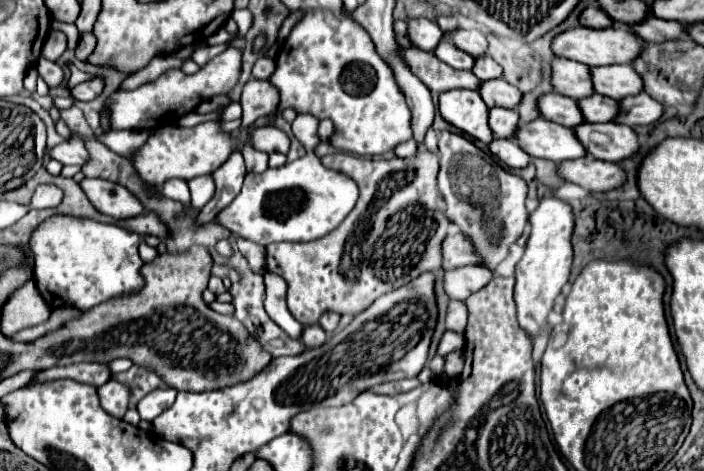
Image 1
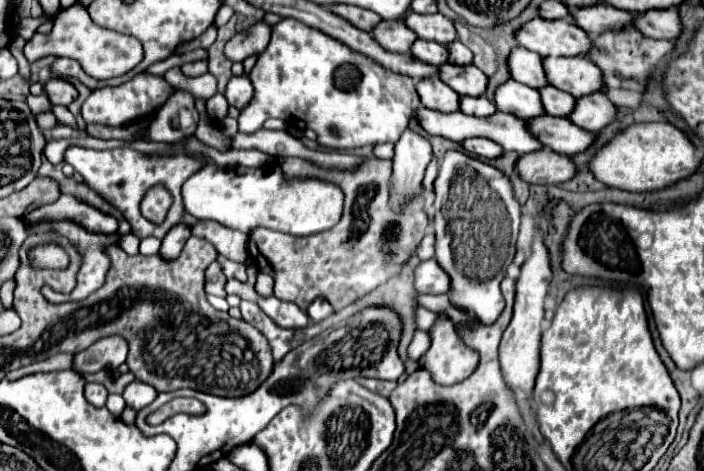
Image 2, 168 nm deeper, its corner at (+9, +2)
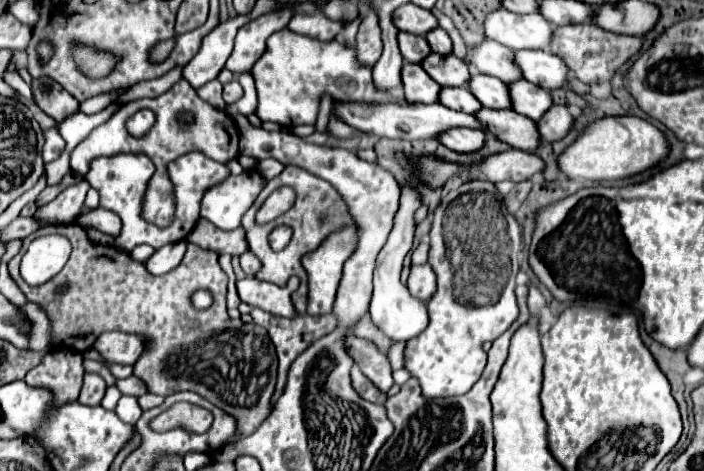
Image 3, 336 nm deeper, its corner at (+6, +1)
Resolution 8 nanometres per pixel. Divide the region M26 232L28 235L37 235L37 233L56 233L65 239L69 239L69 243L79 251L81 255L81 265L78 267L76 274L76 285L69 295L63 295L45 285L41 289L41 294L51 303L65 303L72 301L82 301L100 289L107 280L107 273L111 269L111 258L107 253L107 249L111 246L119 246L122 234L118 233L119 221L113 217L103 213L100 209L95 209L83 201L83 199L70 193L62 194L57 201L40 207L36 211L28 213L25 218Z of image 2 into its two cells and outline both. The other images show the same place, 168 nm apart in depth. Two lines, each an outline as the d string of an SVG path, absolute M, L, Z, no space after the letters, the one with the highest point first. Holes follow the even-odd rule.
M70 193L62 194L57 201L28 213L25 221L32 223L63 219L74 221L85 229L106 234L118 232L119 228L119 221L113 215L95 209L83 199Z
M44 220L44 221L36 221L32 223L26 222L25 224L27 236L28 235L37 235L37 233L56 233L61 237L65 237L65 239L69 239L69 243L79 251L79 255L81 255L81 265L78 267L78 271L76 274L76 285L69 295L63 295L64 293L59 293L52 289L51 287L45 285L41 289L41 294L43 297L47 299L47 301L51 303L65 303L72 301L82 301L82 299L87 299L87 297L91 296L91 293L95 293L97 289L100 289L102 285L104 285L105 280L107 280L107 273L111 269L111 258L107 253L107 249L111 248L111 246L119 246L120 239L122 239L122 234L118 232L111 233L101 233L94 232L78 223L74 223L74 221L70 220Z

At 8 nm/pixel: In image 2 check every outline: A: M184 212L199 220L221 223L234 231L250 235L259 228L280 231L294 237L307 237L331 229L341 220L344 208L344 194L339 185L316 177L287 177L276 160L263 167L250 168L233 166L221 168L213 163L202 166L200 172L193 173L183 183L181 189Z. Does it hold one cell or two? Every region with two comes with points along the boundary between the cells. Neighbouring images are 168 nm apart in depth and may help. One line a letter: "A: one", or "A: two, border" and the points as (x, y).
A: one

